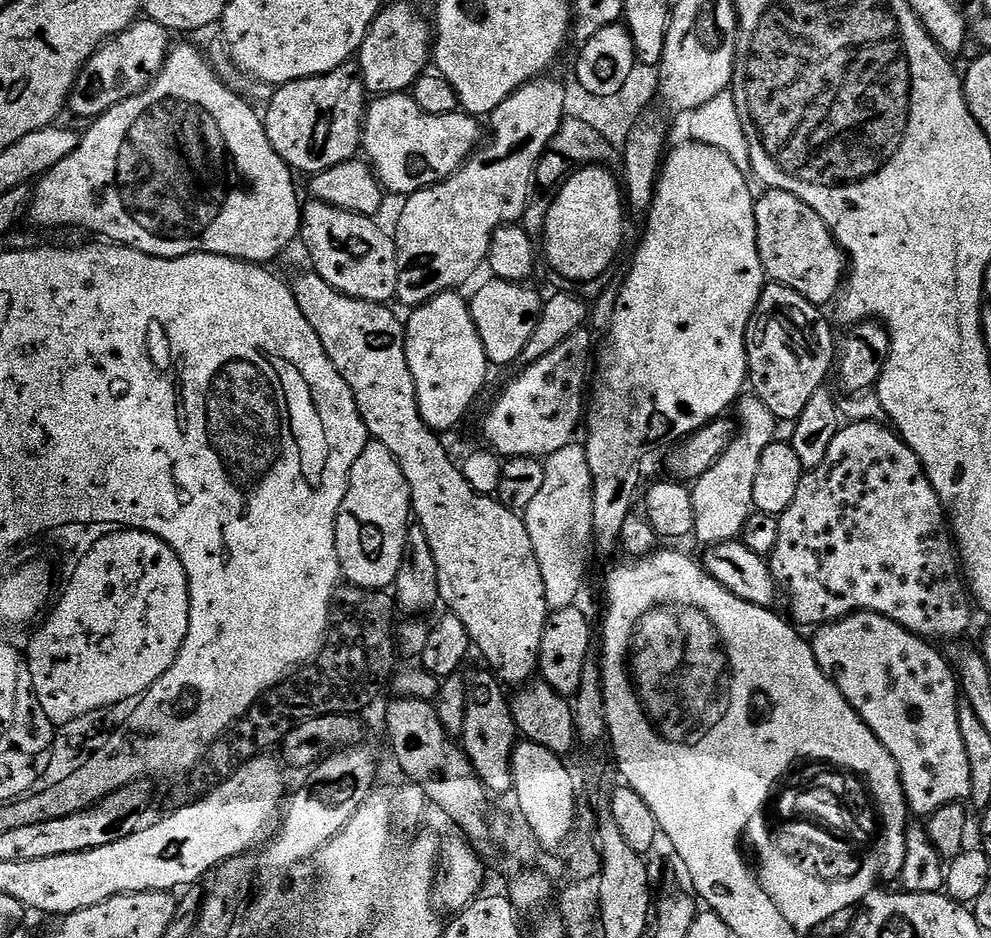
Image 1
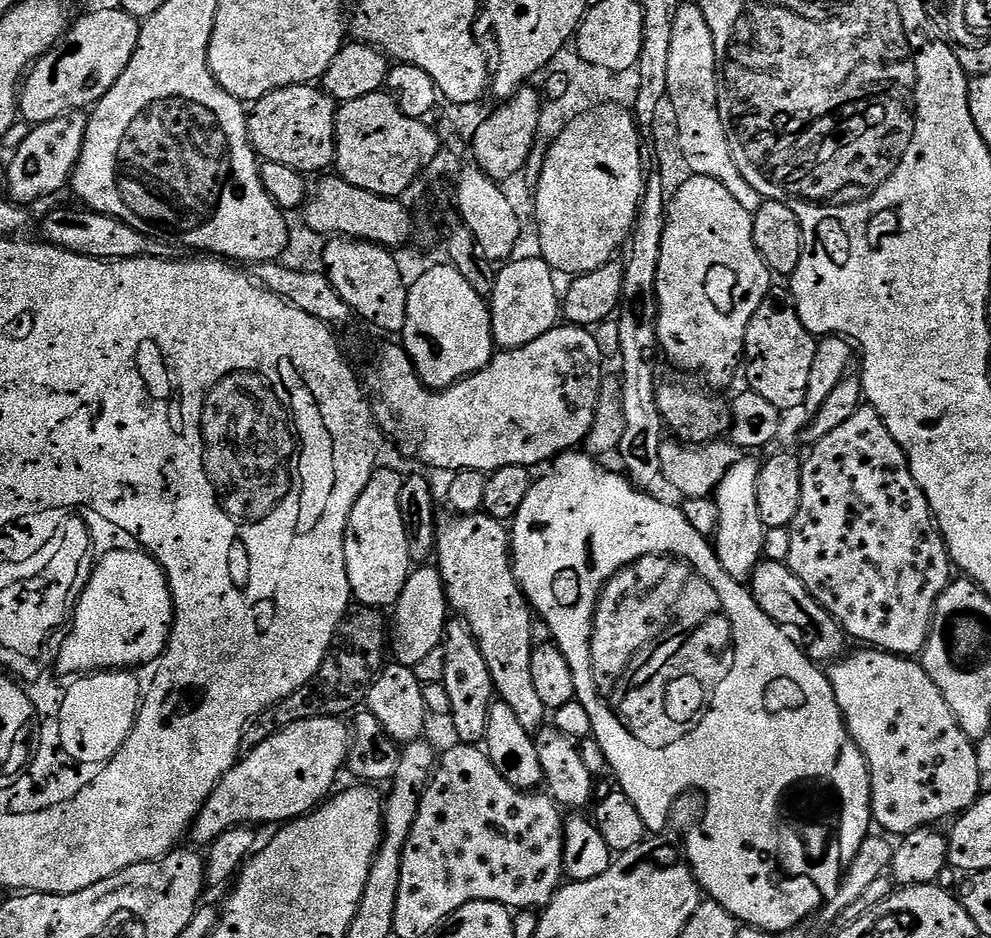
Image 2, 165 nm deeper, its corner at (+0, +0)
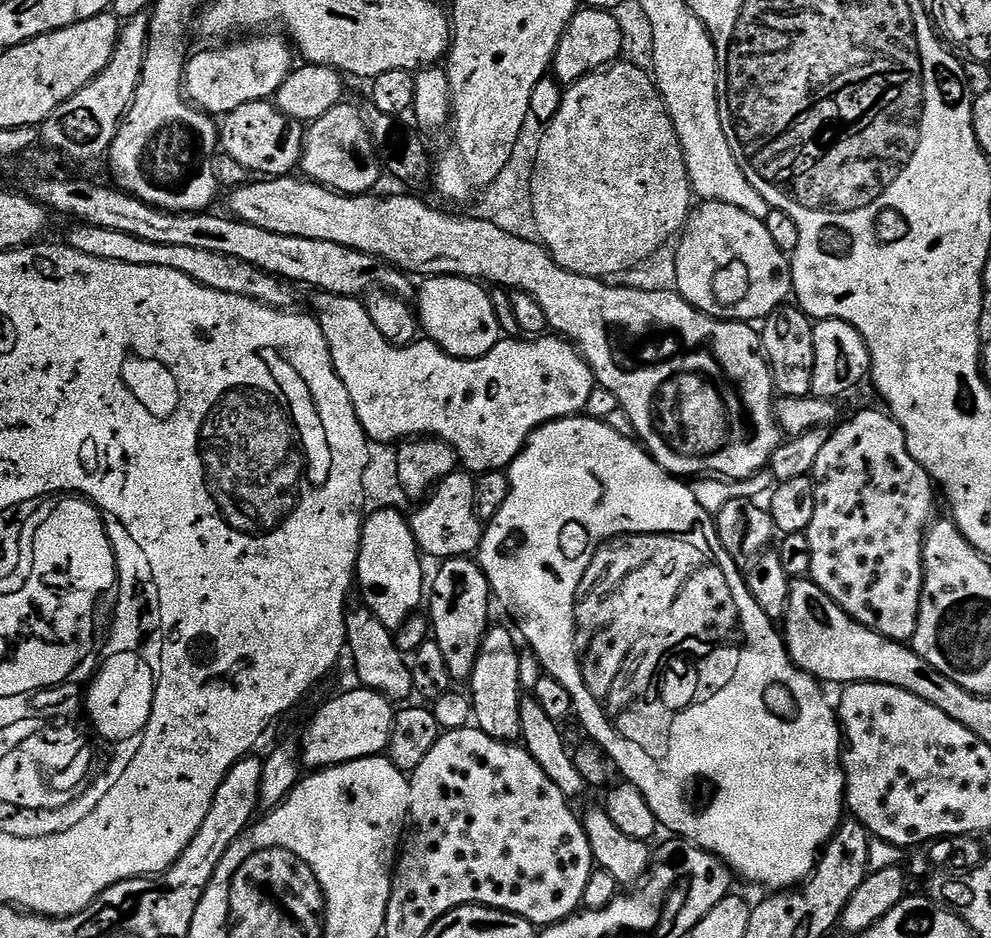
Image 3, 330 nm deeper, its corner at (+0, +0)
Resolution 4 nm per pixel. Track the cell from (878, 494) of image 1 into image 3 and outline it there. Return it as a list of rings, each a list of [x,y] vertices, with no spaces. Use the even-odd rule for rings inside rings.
[[[887,411],[860,412],[857,416],[850,417],[848,424],[842,424],[835,429],[837,432],[833,431],[829,435],[826,446],[822,446],[822,451],[818,454],[818,462],[814,462],[814,470],[811,475],[812,485],[814,485],[814,518],[810,518],[810,526],[806,533],[810,542],[810,579],[851,620],[857,620],[862,626],[882,634],[888,640],[908,642],[911,641],[918,626],[918,610],[920,609],[920,598],[924,585],[924,563],[922,562],[924,534],[934,520],[934,515],[932,516],[932,492],[934,493],[932,477],[926,474],[926,470],[922,466],[918,466],[918,462],[914,462],[914,458],[906,446],[904,431],[900,429],[898,422],[893,420]]]

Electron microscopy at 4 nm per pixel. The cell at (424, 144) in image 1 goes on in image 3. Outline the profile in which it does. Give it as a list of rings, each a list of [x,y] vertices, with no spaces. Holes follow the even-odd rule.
[[[341,102],[326,114],[322,114],[322,118],[311,121],[304,133],[304,152],[300,156],[298,168],[315,184],[321,184],[324,188],[333,188],[345,196],[363,196],[371,193],[375,189],[372,187],[380,180],[380,172],[382,176],[382,165],[376,154],[376,148],[372,145],[372,137],[368,134],[361,109],[351,108],[348,102]]]

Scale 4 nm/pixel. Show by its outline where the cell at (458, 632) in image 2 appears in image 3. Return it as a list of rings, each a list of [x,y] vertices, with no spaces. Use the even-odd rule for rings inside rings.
[[[475,559],[445,560],[437,568],[440,569],[436,577],[430,580],[430,599],[426,604],[430,632],[442,650],[446,670],[450,670],[453,682],[468,682],[474,674],[474,662],[478,662],[484,635],[490,627],[488,600],[492,596],[492,587],[488,585],[486,574]]]

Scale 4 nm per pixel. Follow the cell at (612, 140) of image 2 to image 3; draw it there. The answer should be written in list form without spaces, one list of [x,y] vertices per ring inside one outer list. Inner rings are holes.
[[[617,62],[609,67],[601,68],[599,72],[592,72],[588,76],[582,77],[577,84],[571,85],[567,89],[568,92],[560,100],[560,105],[556,108],[556,113],[552,116],[552,121],[548,124],[548,129],[542,132],[536,146],[536,165],[534,166],[534,174],[532,175],[532,201],[534,202],[534,222],[536,223],[536,234],[539,243],[547,248],[548,253],[558,262],[558,266],[562,266],[566,270],[570,270],[574,274],[582,274],[583,276],[594,276],[597,278],[616,278],[621,273],[631,270],[632,267],[638,266],[643,259],[650,258],[652,254],[660,247],[667,245],[673,238],[679,237],[683,233],[688,218],[692,214],[694,207],[694,193],[690,182],[688,181],[688,171],[686,170],[686,162],[682,154],[682,146],[678,142],[678,134],[674,130],[674,122],[668,117],[668,107],[664,104],[664,97],[660,94],[660,89],[656,87],[655,79],[645,69],[639,68],[627,62]]]

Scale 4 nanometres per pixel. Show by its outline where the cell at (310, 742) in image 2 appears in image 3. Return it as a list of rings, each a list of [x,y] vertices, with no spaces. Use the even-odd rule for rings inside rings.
[[[355,687],[326,701],[313,714],[304,737],[299,737],[298,740],[298,756],[305,769],[333,768],[335,764],[387,753],[392,737],[393,701],[381,692],[375,692],[373,688]]]

